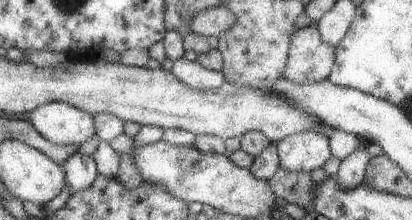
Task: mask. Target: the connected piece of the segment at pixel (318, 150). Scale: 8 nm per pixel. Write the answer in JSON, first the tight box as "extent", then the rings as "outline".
{"extent":[277,131,331,173],"outline":[[[297,131],[277,142],[280,167],[287,173],[310,173],[323,168],[331,157],[329,139],[325,133]]]}

